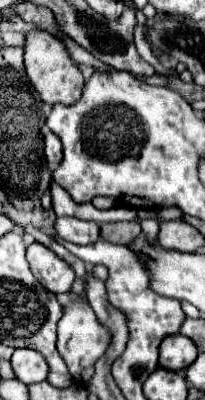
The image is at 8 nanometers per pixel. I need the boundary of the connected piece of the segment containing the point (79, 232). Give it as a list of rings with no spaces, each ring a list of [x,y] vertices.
[[[58,218],[54,228],[62,240],[74,244],[94,244],[96,240],[100,240],[100,224],[96,222],[86,222],[78,218]]]

